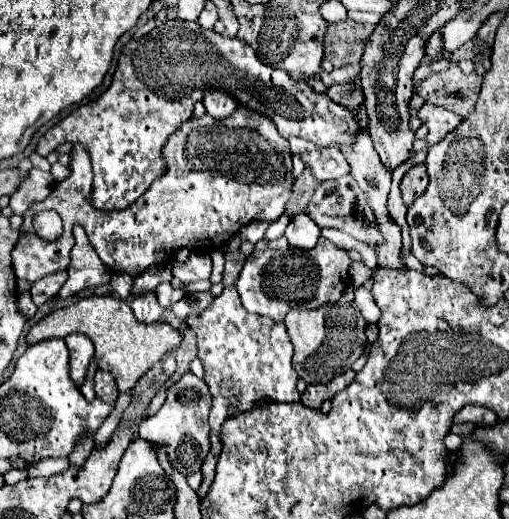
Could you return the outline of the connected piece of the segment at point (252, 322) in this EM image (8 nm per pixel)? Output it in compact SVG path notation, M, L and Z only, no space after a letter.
M236 288L224 290L214 298L210 310L188 318L186 324L198 338L198 356L206 368L204 380L214 396L210 410L212 430L220 430L222 422L228 418L228 406L234 406L238 412L246 412L256 400L264 398L280 403L300 402L296 387L298 374L292 368L292 344L284 324L246 312Z

